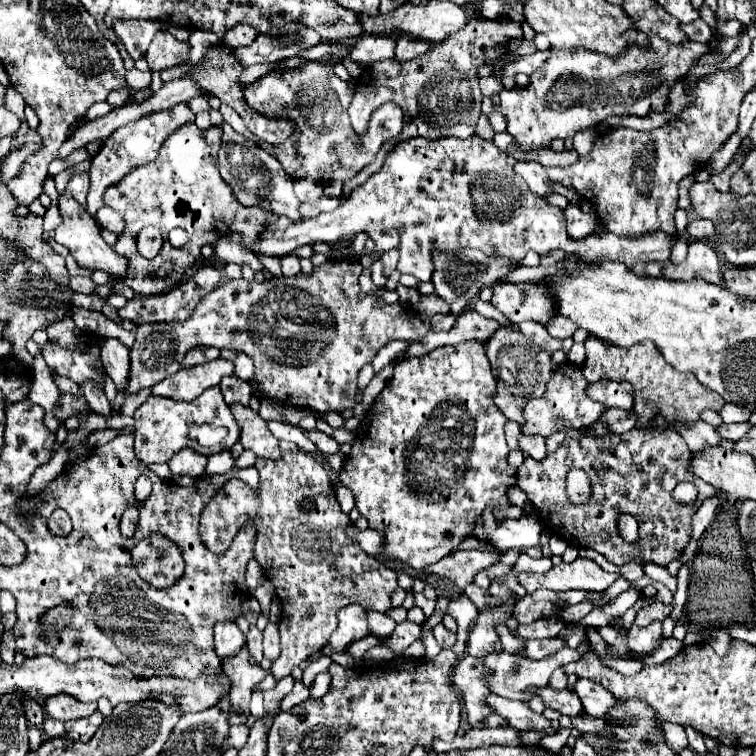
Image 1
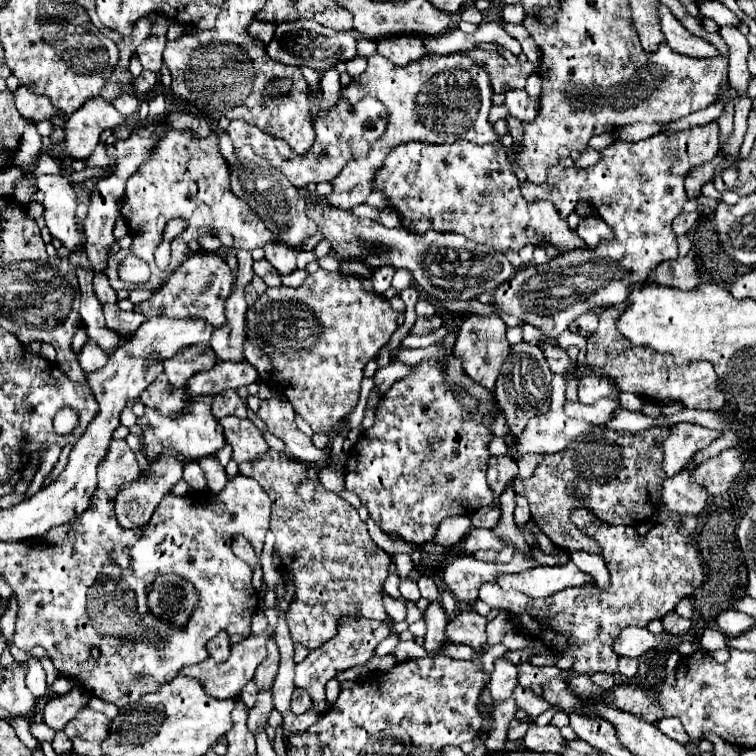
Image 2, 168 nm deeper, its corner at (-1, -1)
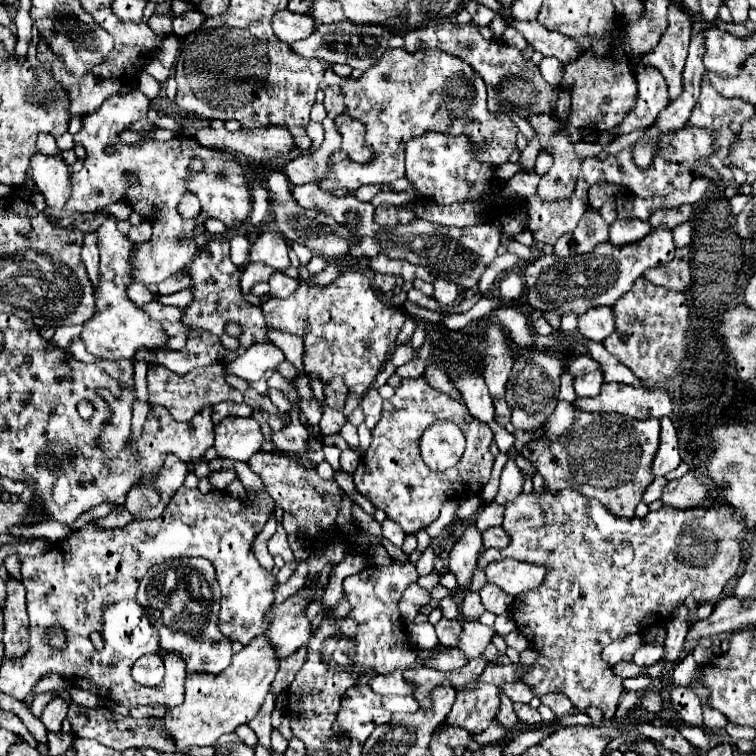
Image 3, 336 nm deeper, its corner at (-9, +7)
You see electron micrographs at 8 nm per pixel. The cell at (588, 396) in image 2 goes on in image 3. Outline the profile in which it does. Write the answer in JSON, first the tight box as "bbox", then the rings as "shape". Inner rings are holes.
{"bbox":[574,372,604,398],"shape":[[[588,372],[584,376],[574,378],[574,390],[578,398],[594,398],[600,392],[600,384],[604,382],[602,372]]]}

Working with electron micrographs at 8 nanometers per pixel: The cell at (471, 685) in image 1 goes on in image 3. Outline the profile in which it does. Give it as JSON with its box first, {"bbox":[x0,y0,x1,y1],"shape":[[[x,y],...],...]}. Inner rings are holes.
{"bbox":[514,704,542,726],"shape":[[[516,704],[514,712],[518,714],[520,722],[524,722],[524,724],[534,724],[534,726],[542,724],[542,718],[540,718],[538,710],[532,710],[528,704]]]}

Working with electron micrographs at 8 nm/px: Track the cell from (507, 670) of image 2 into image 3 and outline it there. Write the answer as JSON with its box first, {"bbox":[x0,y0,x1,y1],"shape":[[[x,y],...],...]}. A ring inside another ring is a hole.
{"bbox":[498,698,520,732],"shape":[[[502,698],[502,702],[500,702],[500,712],[498,712],[498,724],[500,724],[506,732],[512,732],[518,722],[520,722],[520,720],[518,720],[514,708],[512,708],[512,700],[510,700],[510,698]]]}

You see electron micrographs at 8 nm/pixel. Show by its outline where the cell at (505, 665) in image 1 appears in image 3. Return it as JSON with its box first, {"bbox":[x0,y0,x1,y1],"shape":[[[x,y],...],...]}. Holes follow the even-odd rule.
{"bbox":[540,694,574,716],"shape":[[[548,694],[548,696],[542,696],[540,700],[542,700],[542,704],[550,706],[556,716],[566,716],[566,714],[574,712],[572,702],[564,694]]]}

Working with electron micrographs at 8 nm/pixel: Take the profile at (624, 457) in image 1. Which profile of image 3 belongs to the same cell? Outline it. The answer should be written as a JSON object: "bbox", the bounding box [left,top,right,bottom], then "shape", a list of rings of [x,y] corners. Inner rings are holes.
{"bbox":[522,410,660,516],"shape":[[[578,410],[574,416],[574,424],[568,434],[562,434],[556,440],[534,440],[528,442],[522,450],[522,456],[536,464],[542,474],[548,490],[572,488],[588,498],[602,500],[602,504],[616,516],[634,516],[638,502],[642,500],[642,492],[654,480],[648,468],[652,468],[652,456],[656,454],[660,438],[660,420],[632,420],[620,414],[604,414],[604,412],[582,412]]]}

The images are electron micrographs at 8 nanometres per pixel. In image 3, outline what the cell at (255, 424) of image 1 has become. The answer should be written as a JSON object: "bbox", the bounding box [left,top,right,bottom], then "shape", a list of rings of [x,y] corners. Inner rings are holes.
{"bbox":[214,416,262,462],"shape":[[[228,416],[214,426],[214,448],[218,458],[248,462],[262,446],[260,424],[254,418]]]}

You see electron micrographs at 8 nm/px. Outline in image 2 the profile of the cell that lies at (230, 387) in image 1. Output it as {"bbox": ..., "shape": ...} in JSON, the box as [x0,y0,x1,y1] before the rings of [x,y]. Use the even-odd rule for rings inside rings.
{"bbox":[212,390,248,418],"shape":[[[226,390],[222,394],[214,396],[214,404],[212,404],[212,412],[216,418],[224,418],[224,416],[238,416],[244,418],[248,414],[248,406],[246,402],[238,396],[236,390]]]}

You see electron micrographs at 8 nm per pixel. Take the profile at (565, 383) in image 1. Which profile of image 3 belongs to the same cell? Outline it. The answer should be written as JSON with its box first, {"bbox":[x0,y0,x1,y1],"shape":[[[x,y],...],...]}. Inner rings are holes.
{"bbox":[574,382,672,420],"shape":[[[604,382],[598,396],[574,402],[586,412],[618,412],[636,420],[664,418],[672,412],[672,402],[666,390],[630,386],[620,382]]]}

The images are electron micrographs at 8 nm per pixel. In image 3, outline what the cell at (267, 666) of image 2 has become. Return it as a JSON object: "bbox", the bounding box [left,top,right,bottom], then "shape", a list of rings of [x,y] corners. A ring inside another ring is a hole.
{"bbox":[248,690,274,748],"shape":[[[270,690],[266,702],[260,706],[260,712],[256,714],[254,720],[248,722],[248,726],[256,732],[258,736],[258,742],[264,746],[264,748],[270,748],[270,732],[272,732],[272,726],[270,726],[270,714],[274,710],[274,692]]]}

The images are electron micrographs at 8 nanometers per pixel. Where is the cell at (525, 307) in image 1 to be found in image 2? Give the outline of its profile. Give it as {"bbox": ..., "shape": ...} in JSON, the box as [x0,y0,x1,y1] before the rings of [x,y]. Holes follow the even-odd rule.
{"bbox":[494,122,720,340],"shape":[[[710,122],[684,132],[656,134],[642,142],[616,140],[600,152],[600,160],[594,166],[564,168],[558,164],[548,168],[544,184],[524,180],[520,192],[526,198],[550,200],[564,218],[580,200],[588,200],[596,210],[612,208],[612,217],[602,219],[612,227],[614,240],[602,241],[594,249],[566,252],[544,266],[530,264],[518,268],[516,276],[494,292],[496,306],[556,340],[576,316],[596,308],[596,304],[622,304],[632,284],[644,282],[656,264],[678,256],[672,220],[688,200],[684,178],[694,166],[702,166],[716,156],[720,146],[718,134],[718,122]]]}

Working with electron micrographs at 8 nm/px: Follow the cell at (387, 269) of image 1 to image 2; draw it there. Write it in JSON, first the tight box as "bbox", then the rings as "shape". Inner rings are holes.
{"bbox":[372,264,396,294],"shape":[[[386,264],[386,266],[380,266],[374,270],[374,276],[372,276],[372,284],[374,284],[374,290],[378,294],[384,294],[388,288],[390,288],[390,282],[392,282],[392,276],[394,276],[396,268]]]}

